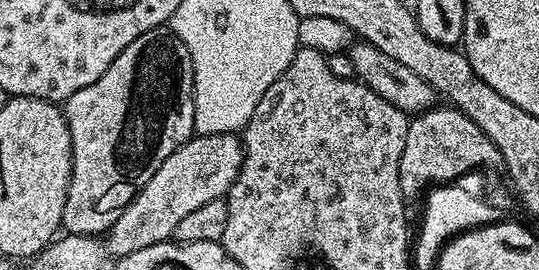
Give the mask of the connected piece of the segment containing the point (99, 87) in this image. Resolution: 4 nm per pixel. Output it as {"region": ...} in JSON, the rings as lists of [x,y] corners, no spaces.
{"region":[[[157,29],[142,33],[142,37],[138,37],[138,41],[130,41],[130,45],[126,45],[126,49],[122,49],[122,53],[118,53],[114,65],[110,65],[110,69],[106,69],[106,73],[102,73],[102,77],[98,77],[98,81],[94,81],[94,85],[86,85],[86,89],[78,89],[78,93],[65,99],[62,110],[66,117],[66,125],[70,129],[70,145],[72,146],[72,172],[70,173],[70,185],[64,206],[62,227],[70,235],[99,236],[101,233],[112,230],[121,211],[127,207],[137,190],[146,186],[150,177],[154,177],[154,173],[158,173],[158,169],[162,169],[162,161],[166,161],[166,157],[170,157],[170,153],[174,153],[189,139],[193,138],[196,130],[194,125],[196,102],[194,101],[194,73],[192,72],[190,53],[186,53],[186,45],[182,45],[182,41],[177,35],[173,35],[171,30]]]}

